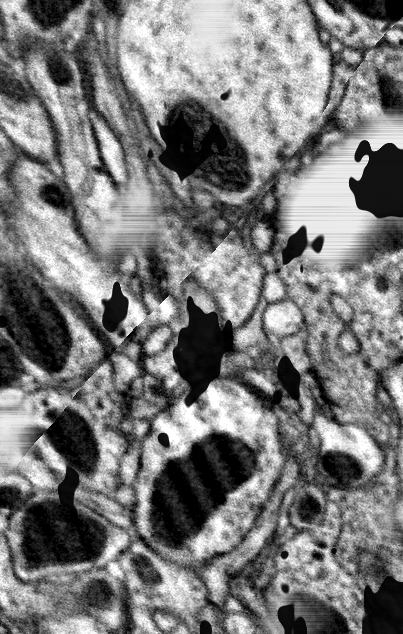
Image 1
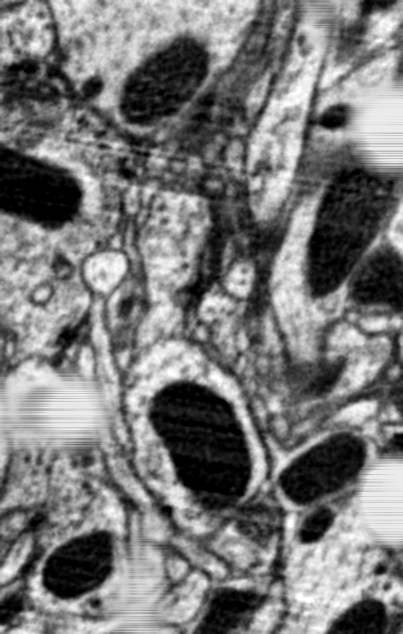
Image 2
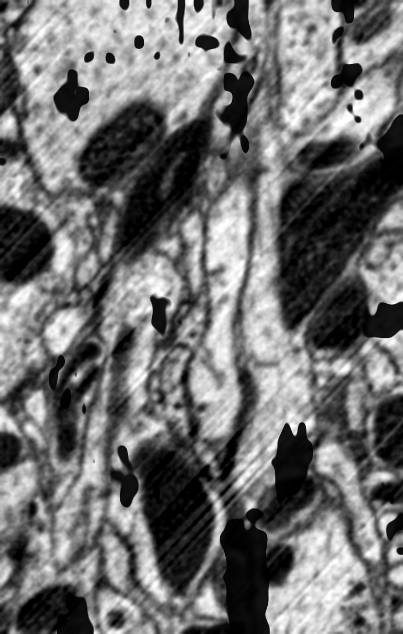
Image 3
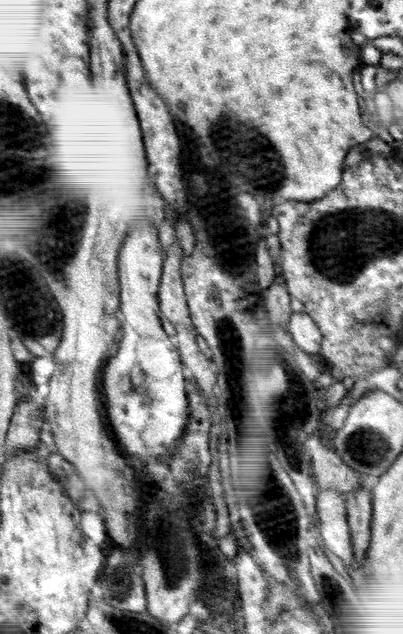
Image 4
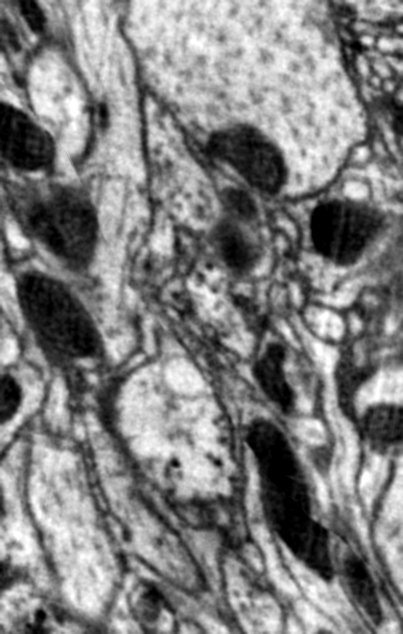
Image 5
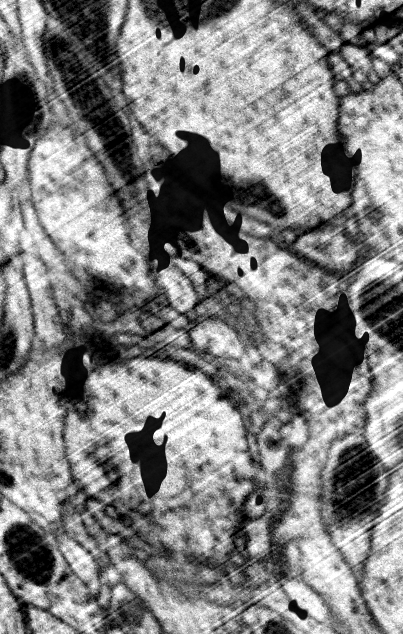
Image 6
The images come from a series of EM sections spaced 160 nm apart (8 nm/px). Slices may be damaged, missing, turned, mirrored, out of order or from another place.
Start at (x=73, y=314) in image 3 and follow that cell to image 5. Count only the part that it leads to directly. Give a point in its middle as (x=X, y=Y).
(x=329, y=325)

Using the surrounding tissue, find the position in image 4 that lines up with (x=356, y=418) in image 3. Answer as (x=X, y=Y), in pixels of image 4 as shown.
(x=2, y=404)

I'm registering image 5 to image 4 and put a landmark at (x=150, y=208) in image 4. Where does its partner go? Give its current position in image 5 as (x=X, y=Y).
(x=155, y=200)

